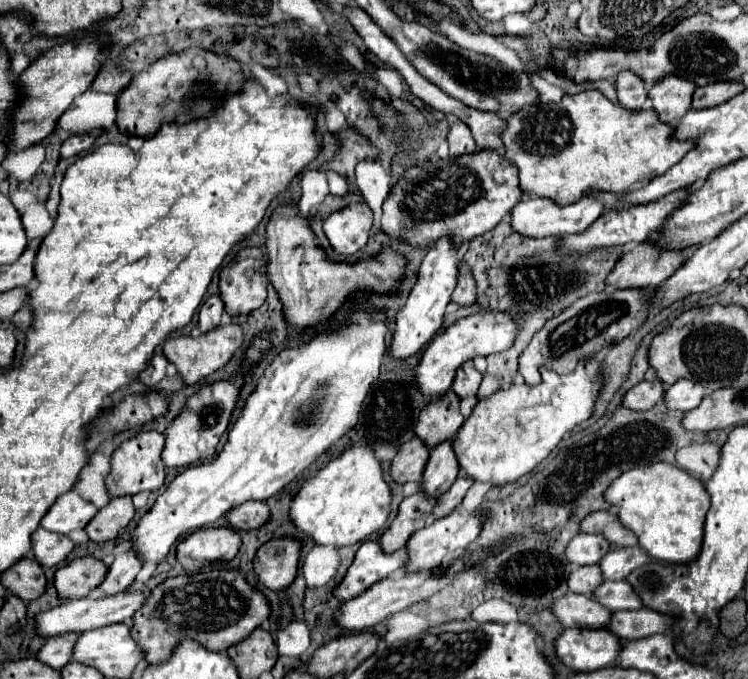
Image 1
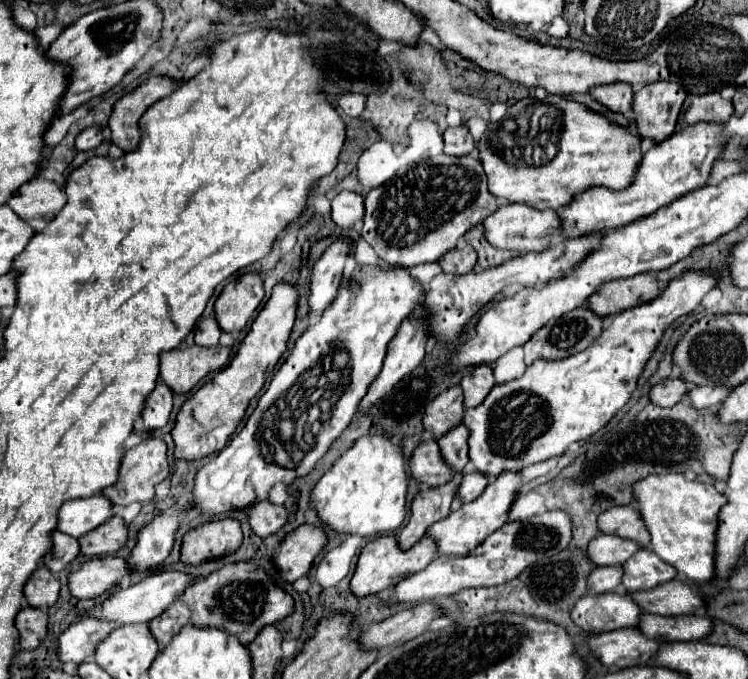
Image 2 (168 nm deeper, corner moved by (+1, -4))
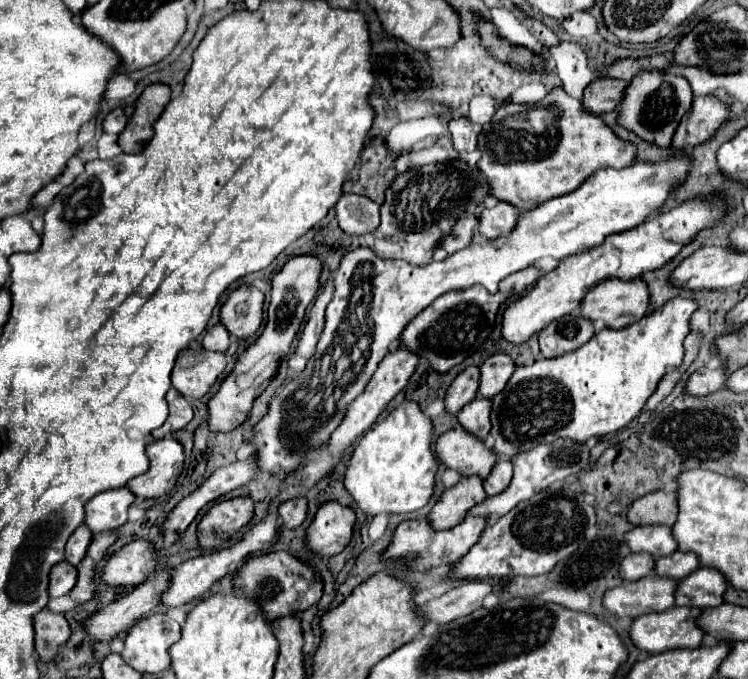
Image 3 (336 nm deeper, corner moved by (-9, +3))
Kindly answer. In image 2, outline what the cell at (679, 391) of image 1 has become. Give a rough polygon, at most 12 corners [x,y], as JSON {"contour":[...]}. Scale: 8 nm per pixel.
{"contour":[[694,387],[686,399],[698,409],[718,409],[732,387]]}

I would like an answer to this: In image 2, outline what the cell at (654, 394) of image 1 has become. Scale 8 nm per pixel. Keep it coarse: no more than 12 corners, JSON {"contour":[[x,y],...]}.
{"contour":[[680,377],[652,387],[650,401],[660,407],[674,407],[690,391]]}

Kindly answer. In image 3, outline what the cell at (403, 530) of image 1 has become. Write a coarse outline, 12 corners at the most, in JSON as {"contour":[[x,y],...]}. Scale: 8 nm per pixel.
{"contour":[[468,476],[442,492],[428,514],[436,530],[452,528],[484,500],[482,478]]}

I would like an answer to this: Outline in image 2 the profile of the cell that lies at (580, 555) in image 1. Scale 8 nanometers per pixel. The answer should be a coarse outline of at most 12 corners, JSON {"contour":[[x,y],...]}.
{"contour":[[598,535],[588,555],[598,565],[622,565],[642,547]]}

